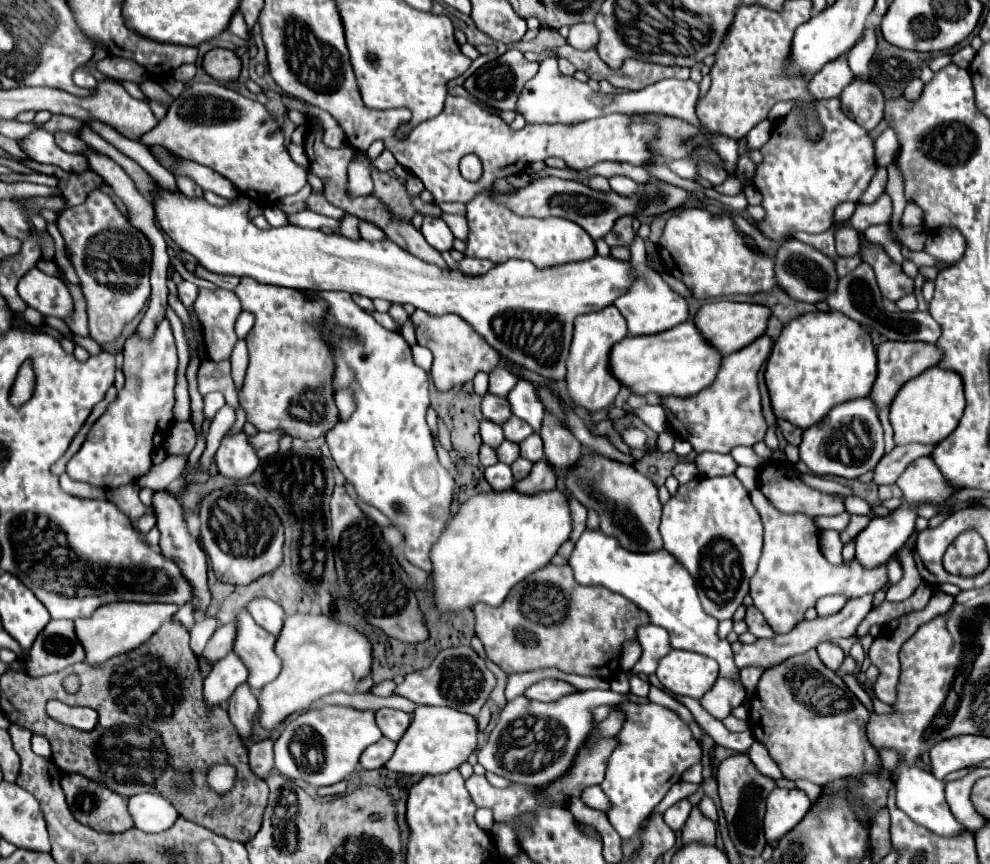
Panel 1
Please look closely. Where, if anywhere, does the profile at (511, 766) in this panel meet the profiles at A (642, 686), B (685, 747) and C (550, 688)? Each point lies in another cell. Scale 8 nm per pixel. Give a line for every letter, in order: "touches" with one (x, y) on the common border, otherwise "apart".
A: touches (638, 695)
B: touches (616, 704)
C: touches (547, 701)

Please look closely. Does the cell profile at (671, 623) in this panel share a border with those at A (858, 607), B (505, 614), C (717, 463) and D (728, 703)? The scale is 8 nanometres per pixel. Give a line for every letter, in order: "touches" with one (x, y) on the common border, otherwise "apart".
A: touches (733, 657)
B: touches (611, 591)
C: apart
D: touches (728, 676)

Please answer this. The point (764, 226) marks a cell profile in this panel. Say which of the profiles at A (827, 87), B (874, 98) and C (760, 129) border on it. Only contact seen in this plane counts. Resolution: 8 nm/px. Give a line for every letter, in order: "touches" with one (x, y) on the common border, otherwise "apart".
A: touches (826, 98)
B: touches (850, 117)
C: touches (769, 135)

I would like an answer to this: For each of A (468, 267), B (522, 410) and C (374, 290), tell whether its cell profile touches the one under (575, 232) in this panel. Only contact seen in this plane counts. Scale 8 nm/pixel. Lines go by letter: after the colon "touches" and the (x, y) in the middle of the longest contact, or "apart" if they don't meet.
A: touches (480, 258)
B: apart
C: touches (545, 266)

